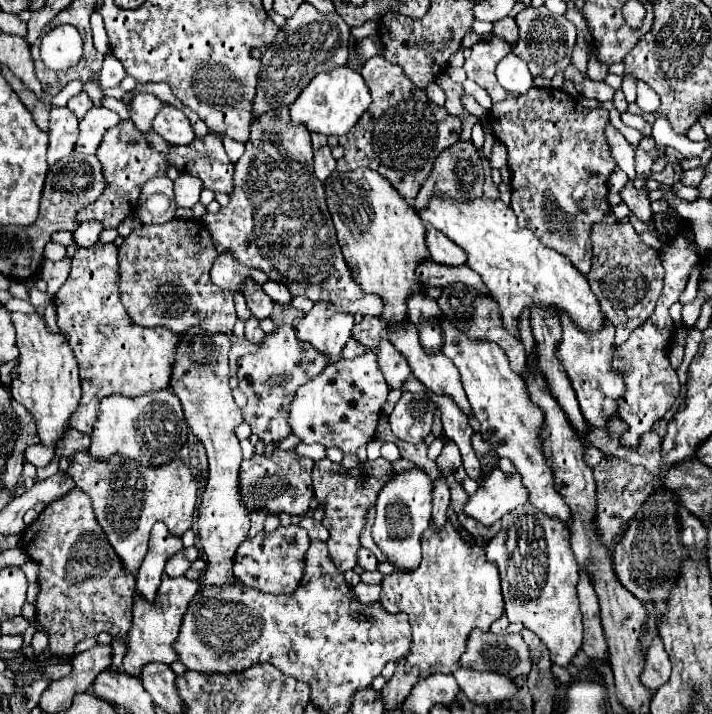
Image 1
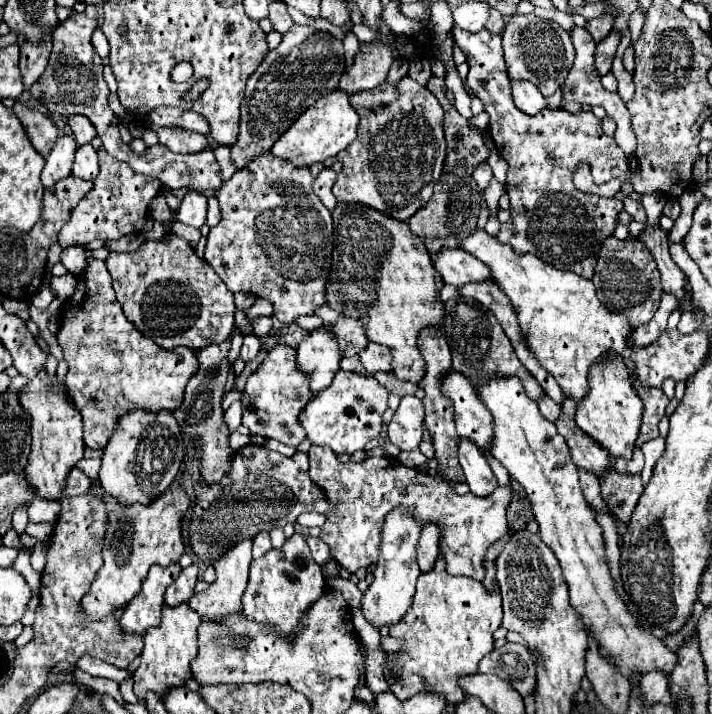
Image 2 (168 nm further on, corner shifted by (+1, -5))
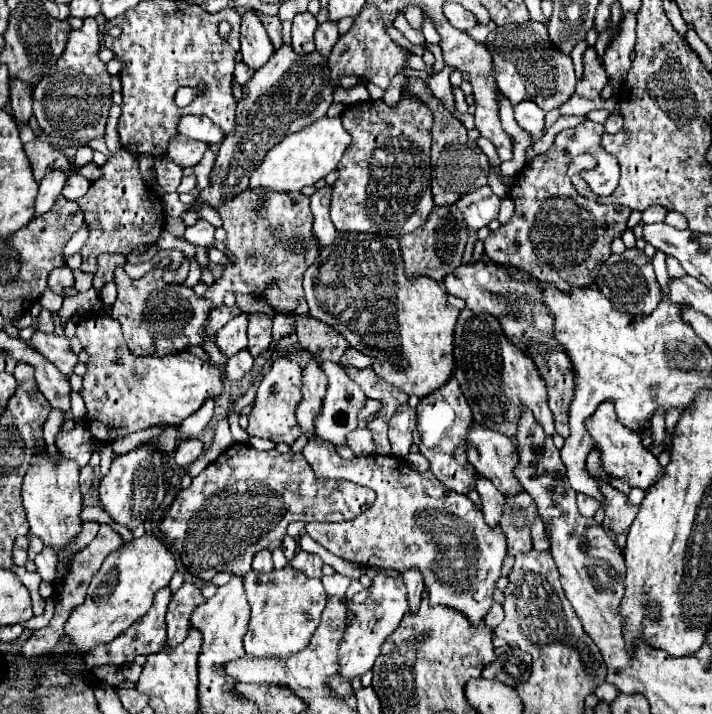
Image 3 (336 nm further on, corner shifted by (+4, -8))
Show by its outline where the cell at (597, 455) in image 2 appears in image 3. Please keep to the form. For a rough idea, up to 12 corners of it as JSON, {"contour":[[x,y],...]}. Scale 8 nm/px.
{"contour":[[596,478],[604,498],[604,528],[626,534],[638,506]]}

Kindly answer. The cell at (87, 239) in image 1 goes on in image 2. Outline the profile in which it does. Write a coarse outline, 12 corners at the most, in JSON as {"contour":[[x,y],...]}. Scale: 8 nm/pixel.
{"contour":[[83,247],[63,249],[61,263],[71,275],[87,267]]}

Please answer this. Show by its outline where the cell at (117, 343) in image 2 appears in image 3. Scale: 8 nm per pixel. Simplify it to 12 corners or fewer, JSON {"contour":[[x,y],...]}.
{"contour":[[120,324],[76,338],[86,422],[100,444],[180,424],[222,394],[192,352],[134,356]]}

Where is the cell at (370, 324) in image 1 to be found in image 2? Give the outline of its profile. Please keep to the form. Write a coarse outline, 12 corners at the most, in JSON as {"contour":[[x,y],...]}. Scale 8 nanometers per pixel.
{"contour":[[339,317],[323,323],[339,341],[345,357],[367,345],[363,321]]}

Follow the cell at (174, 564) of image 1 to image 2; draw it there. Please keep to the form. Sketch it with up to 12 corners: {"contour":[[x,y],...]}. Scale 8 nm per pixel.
{"contour":[[197,567],[181,571],[165,593],[165,605],[181,605],[195,593]]}

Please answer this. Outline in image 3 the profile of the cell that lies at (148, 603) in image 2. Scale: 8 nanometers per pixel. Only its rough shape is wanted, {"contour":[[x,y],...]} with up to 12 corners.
{"contour":[[170,588],[112,642],[92,648],[84,662],[130,664],[166,644],[164,614]]}

